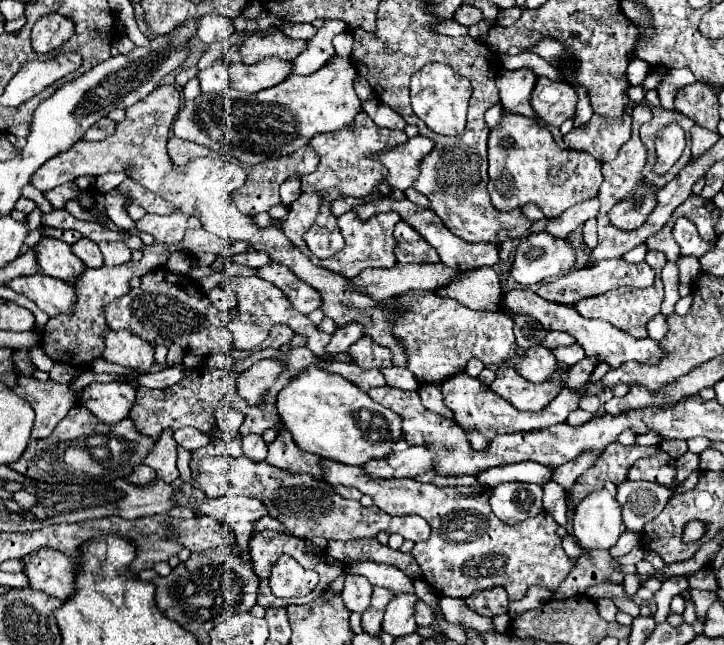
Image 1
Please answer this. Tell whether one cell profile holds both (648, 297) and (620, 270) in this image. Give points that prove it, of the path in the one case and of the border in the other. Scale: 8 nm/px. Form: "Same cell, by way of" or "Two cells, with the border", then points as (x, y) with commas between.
Two cells, with the border (574, 305), (578, 304), (581, 300), (599, 296), (599, 294), (615, 290), (615, 288), (651, 287), (655, 279), (655, 271), (645, 261)

